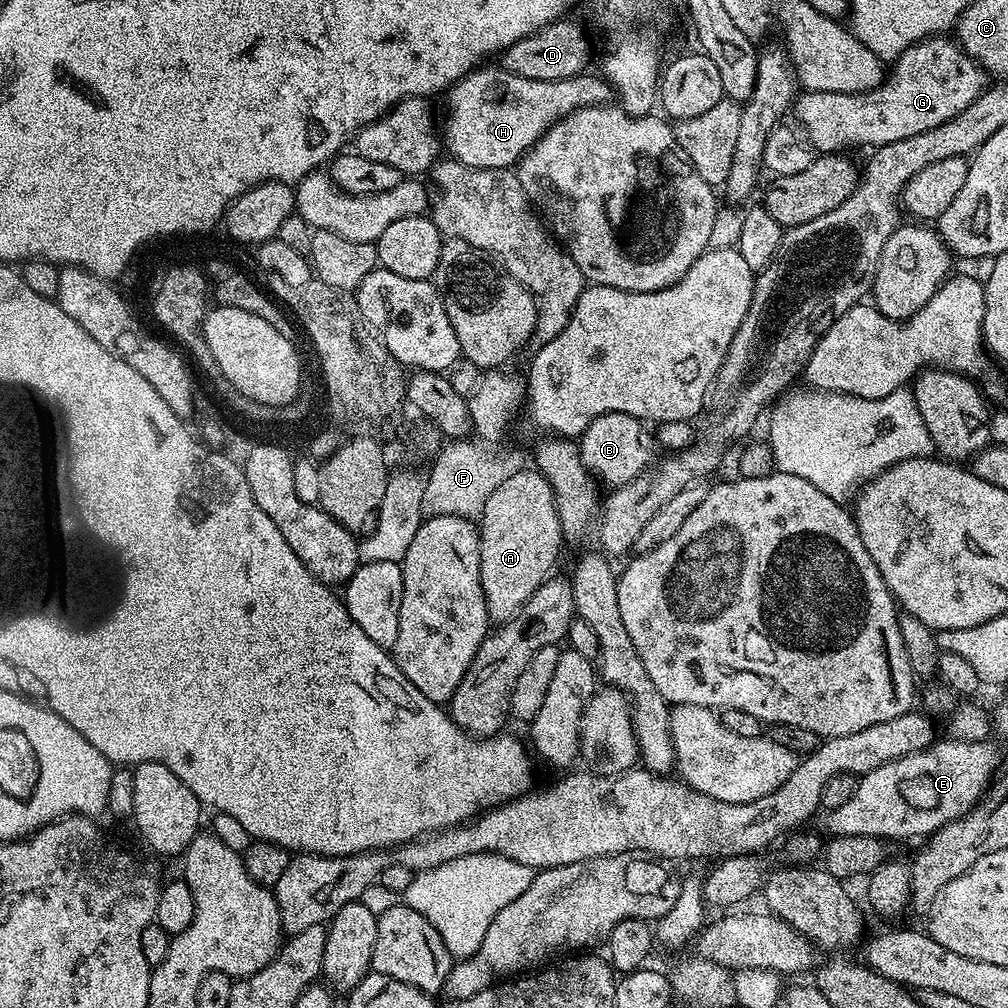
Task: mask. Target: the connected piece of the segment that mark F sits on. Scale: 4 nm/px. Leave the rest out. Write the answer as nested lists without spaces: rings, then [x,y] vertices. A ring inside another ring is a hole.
[[[472,438],[463,440],[449,439],[431,461],[432,469],[428,472],[428,481],[423,481],[423,515],[429,516],[466,516],[479,517],[486,506],[486,498],[494,494],[496,480],[508,472],[508,464],[499,462],[499,455],[492,453],[487,443],[477,442]]]

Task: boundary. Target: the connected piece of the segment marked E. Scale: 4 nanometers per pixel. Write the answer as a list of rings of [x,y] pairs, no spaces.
[[[944,738],[912,755],[888,761],[877,769],[861,775],[856,789],[845,804],[840,804],[824,820],[824,828],[832,836],[879,836],[885,841],[904,840],[907,836],[927,838],[944,824],[965,816],[981,803],[984,791],[996,772],[996,748],[992,742],[967,744],[961,740]]]

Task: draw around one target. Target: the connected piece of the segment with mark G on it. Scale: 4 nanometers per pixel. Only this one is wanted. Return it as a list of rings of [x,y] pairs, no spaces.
[[[938,35],[907,48],[895,60],[893,68],[896,69],[887,73],[884,83],[869,92],[801,91],[795,98],[794,114],[796,112],[797,122],[804,127],[802,132],[807,143],[820,154],[840,154],[846,150],[843,148],[852,148],[855,144],[869,144],[869,149],[875,150],[890,142],[902,142],[902,138],[914,138],[926,130],[934,130],[962,114],[986,90],[990,76],[980,63],[964,53],[955,39],[944,39],[948,38]]]

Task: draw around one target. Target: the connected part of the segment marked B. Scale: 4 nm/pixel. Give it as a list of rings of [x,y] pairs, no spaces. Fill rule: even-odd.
[[[603,412],[586,426],[584,435],[578,440],[580,457],[601,485],[619,486],[635,480],[653,463],[652,455],[658,448],[653,433],[648,433],[644,428],[647,427],[630,414],[617,412]]]

